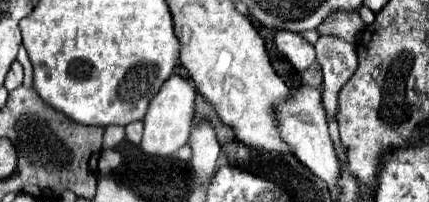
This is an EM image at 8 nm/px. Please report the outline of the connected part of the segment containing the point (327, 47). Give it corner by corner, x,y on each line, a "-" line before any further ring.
321,36
315,42
317,62
323,68
323,88
321,88
321,106
327,118
337,116
337,100
343,84
355,74
357,52
355,46
343,42
335,36

